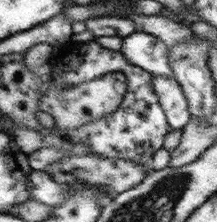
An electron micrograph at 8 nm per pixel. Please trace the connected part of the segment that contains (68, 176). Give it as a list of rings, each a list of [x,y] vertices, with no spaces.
[[[89,154],[63,157],[44,171],[57,182],[110,184],[117,193],[133,188],[146,175],[142,162]]]

